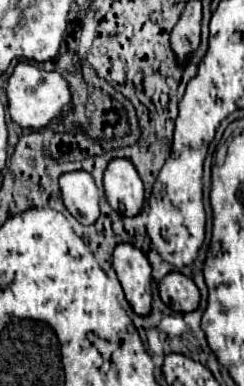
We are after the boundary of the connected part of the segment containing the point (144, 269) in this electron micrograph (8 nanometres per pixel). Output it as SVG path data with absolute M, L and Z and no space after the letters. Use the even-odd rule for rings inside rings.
M121 243L113 253L113 269L123 285L125 299L137 315L151 311L151 265L143 251L129 243Z

